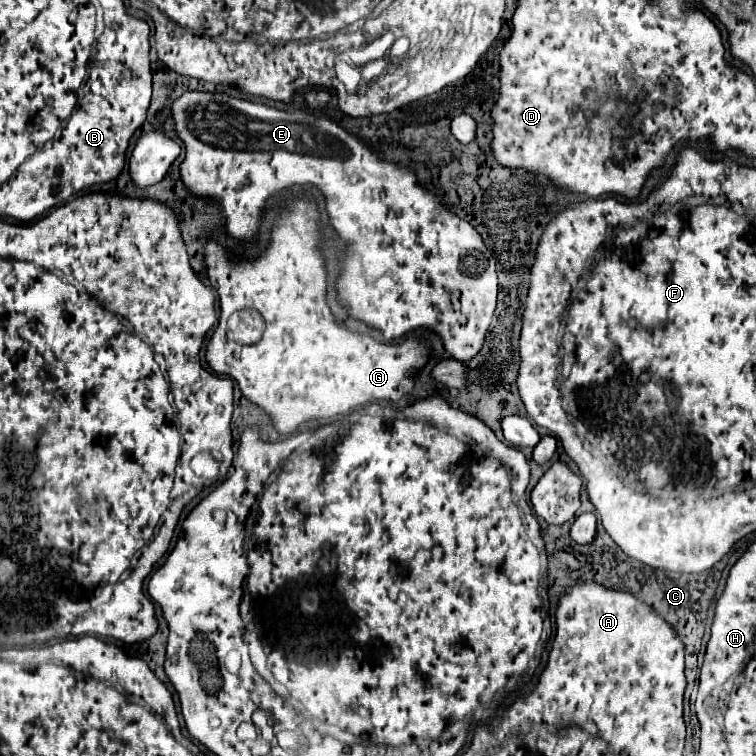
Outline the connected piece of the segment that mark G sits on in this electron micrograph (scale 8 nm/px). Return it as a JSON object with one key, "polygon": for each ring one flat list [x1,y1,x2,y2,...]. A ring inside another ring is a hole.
{"polygon":[[301,199,291,203,291,207,281,213,269,247,257,259,233,263,217,241,209,241,205,247,207,275,211,285,219,293,221,305,219,325,207,343,205,359,217,375,233,377,247,399,267,409,279,433,293,433,305,421,349,413,353,407,371,403,375,399,399,401,413,389,413,373,421,369,429,359,429,347,423,341,405,339,393,344,382,344,371,337,338,329,340,324,334,321,325,299,325,269,319,243,321,235,317,227,317,205,311,199],[247,307,257,309,263,315,267,333,263,333,261,341,257,341,255,345,237,345,235,341,228,339,227,322,231,313]]}

